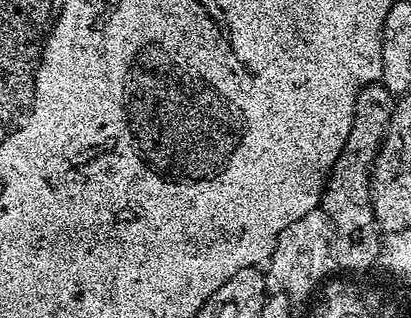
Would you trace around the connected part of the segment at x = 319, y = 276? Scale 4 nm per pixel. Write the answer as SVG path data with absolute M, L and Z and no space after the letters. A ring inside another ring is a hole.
M323 209L311 210L302 216L302 220L294 220L294 224L278 236L274 252L268 257L266 281L269 291L299 300L317 285L316 290L325 281L324 273L330 270L330 240L333 233L332 224Z

